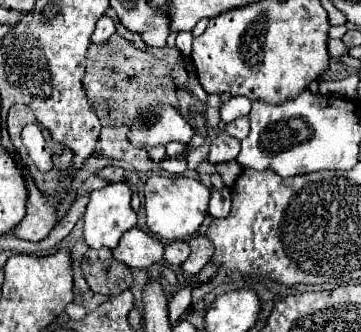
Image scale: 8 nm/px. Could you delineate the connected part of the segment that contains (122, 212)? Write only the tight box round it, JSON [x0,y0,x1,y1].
[83,181,137,249]

